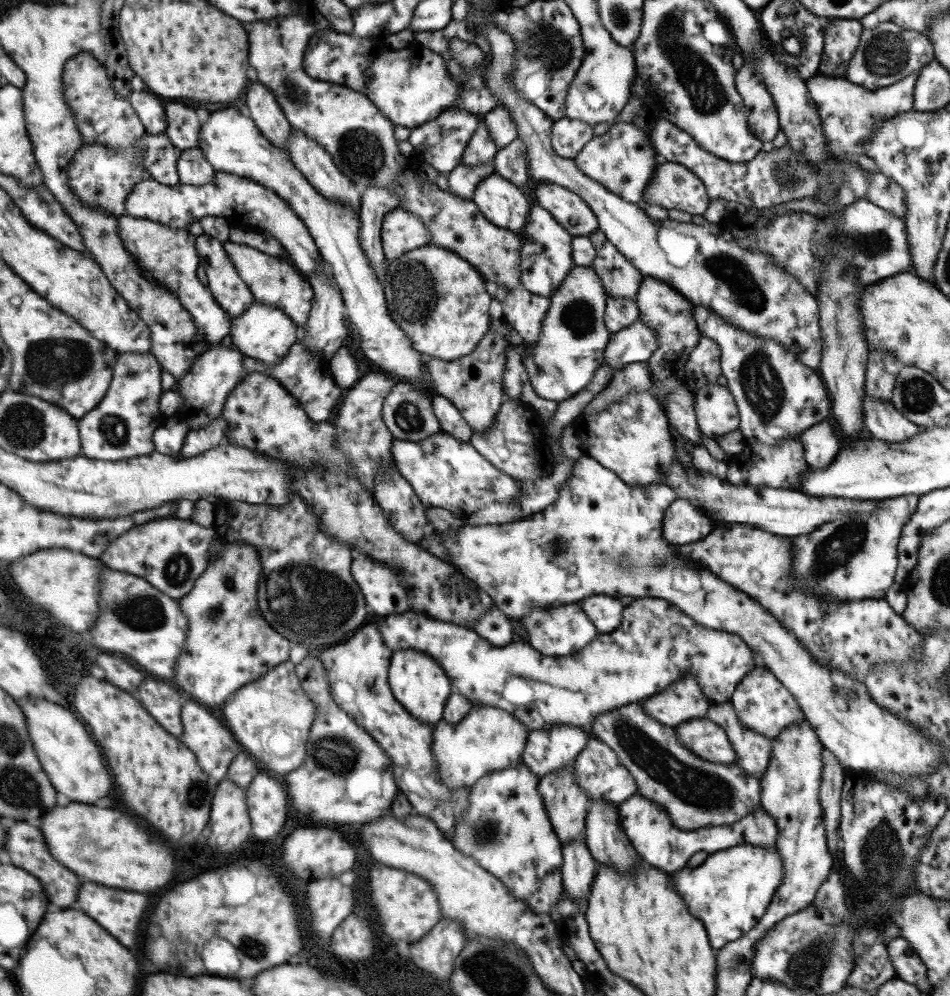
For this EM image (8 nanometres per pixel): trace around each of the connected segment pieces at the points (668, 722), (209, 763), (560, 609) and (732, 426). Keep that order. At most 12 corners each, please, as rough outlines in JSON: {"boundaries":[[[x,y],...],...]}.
{"boundaries":[[[691,675],[641,700],[663,726],[701,718],[710,705]],[[195,702],[180,708],[179,740],[217,781],[241,744]],[[578,602],[519,618],[527,643],[567,656],[597,632]],[[714,383],[692,396],[701,434],[715,441],[738,430],[737,407]]]}

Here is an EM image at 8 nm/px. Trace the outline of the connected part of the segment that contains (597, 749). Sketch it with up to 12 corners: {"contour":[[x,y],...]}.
{"contour":[[589,739],[574,758],[588,800],[613,806],[637,794],[613,750]]}

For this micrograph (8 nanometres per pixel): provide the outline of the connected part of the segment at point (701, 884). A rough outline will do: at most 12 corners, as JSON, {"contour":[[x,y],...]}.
{"contour":[[739,845],[673,874],[709,946],[741,938],[783,876],[774,847]]}

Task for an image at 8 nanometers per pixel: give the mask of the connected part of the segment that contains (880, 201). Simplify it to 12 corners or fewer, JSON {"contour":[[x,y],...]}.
{"contour":[[879,171],[868,172],[866,199],[903,218],[902,188]]}

